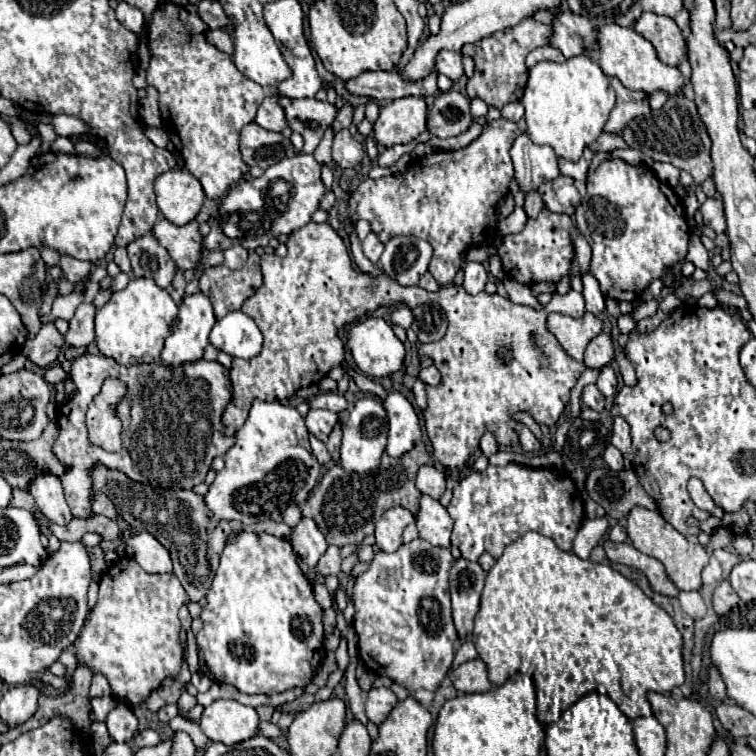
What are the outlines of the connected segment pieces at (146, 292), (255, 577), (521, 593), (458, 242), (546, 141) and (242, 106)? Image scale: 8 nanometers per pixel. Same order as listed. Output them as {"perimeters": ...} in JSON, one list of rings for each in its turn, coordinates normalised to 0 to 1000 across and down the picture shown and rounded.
{"perimeters":[[[[175,369],[167,382],[153,385],[146,398],[127,411],[127,456],[138,472],[172,485],[201,480],[217,462],[225,427],[235,414],[222,385],[212,382],[201,369]]],[[[315,702],[312,716],[296,724],[272,795],[265,813],[270,829],[259,840],[259,848],[286,901],[302,903],[328,919],[365,919],[386,909],[402,909],[413,901],[429,861],[423,858],[429,848],[426,803],[415,792],[410,769],[394,750],[381,713],[357,705]]],[[[696,705],[693,710],[688,710],[685,716],[680,716],[677,721],[672,721],[664,731],[664,737],[656,742],[656,747],[646,755],[643,761],[643,774],[638,782],[638,792],[635,792],[635,806],[627,816],[627,835],[624,835],[624,848],[630,853],[632,869],[643,877],[646,882],[646,898],[653,906],[664,906],[669,903],[669,898],[680,890],[692,890],[704,893],[706,898],[706,909],[709,909],[709,925],[712,925],[712,954],[720,959],[728,959],[733,954],[741,951],[743,940],[749,940],[754,933],[759,933],[767,922],[788,914],[796,919],[804,919],[817,938],[833,948],[857,948],[862,946],[862,938],[857,933],[854,917],[857,914],[868,914],[868,917],[886,917],[892,909],[905,903],[905,882],[902,882],[902,840],[894,832],[892,821],[886,819],[886,813],[870,803],[868,798],[862,798],[860,790],[854,790],[849,784],[847,776],[841,776],[836,769],[831,769],[828,763],[823,763],[817,755],[812,755],[807,747],[799,745],[783,745],[783,742],[772,742],[765,734],[759,734],[757,729],[743,729],[735,724],[735,718],[714,705]]],[[[667,155],[661,157],[643,157],[638,176],[627,184],[619,194],[606,200],[577,200],[556,210],[556,218],[545,218],[537,229],[503,234],[503,237],[484,237],[476,247],[466,255],[460,266],[460,284],[463,290],[484,290],[492,298],[492,308],[500,311],[505,321],[513,321],[519,313],[526,311],[548,311],[561,316],[571,324],[574,340],[569,345],[566,358],[574,364],[582,380],[598,374],[603,358],[608,356],[608,335],[619,327],[648,324],[656,316],[656,271],[659,266],[672,258],[672,242],[680,234],[680,221],[675,210],[675,194],[685,179],[685,165]]],[[[762,73],[746,83],[717,81],[701,91],[690,139],[696,144],[698,179],[712,192],[728,192],[738,208],[762,213],[772,194],[786,189],[796,176],[804,152],[815,139],[815,123],[807,102],[775,73]]],[[[217,4],[217,7],[206,9],[204,22],[196,30],[196,41],[198,41],[196,60],[201,67],[201,78],[198,78],[198,89],[193,97],[193,107],[196,107],[196,112],[206,115],[212,123],[214,168],[222,176],[222,181],[228,184],[230,194],[238,200],[238,205],[246,216],[246,224],[267,242],[272,261],[288,263],[310,242],[315,242],[317,234],[328,226],[325,216],[320,216],[320,208],[317,208],[315,173],[336,157],[339,144],[354,120],[349,120],[349,115],[344,115],[341,110],[325,104],[310,89],[304,73],[299,73],[299,70],[288,67],[286,62],[280,62],[278,57],[272,57],[270,44],[275,41],[275,36],[267,30],[267,25],[262,20],[249,17],[238,7]]]]}

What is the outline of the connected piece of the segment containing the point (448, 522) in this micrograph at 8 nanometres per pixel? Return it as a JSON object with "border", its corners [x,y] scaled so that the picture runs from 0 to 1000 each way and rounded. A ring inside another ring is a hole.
{"border":[[[556,657],[556,673],[550,679],[550,697],[553,708],[571,718],[574,724],[595,724],[595,705],[601,697],[598,684],[593,676],[571,657]]]}

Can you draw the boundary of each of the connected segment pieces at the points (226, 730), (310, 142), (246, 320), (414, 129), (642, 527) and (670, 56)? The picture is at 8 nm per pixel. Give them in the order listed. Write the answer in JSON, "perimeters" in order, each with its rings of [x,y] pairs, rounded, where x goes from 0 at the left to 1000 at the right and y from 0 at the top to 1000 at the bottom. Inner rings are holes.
{"perimeters":[[[[288,925],[270,935],[262,959],[278,980],[310,985],[341,970],[341,943],[336,935],[304,925]]],[[[368,128],[368,136],[376,144],[378,165],[386,171],[386,176],[397,176],[402,181],[405,202],[413,202],[421,194],[431,171],[447,152],[447,142],[434,134]]],[[[304,411],[286,425],[278,454],[307,472],[333,475],[347,462],[347,440],[325,414]]],[[[532,128],[511,136],[495,163],[500,192],[519,194],[542,189],[563,173],[563,136],[561,128]]],[[[839,671],[833,679],[831,679],[831,692],[828,692],[828,705],[831,705],[831,713],[833,718],[870,739],[878,750],[881,750],[881,761],[886,763],[886,769],[899,779],[899,782],[918,782],[918,779],[926,779],[929,769],[926,769],[926,755],[929,750],[937,745],[937,731],[934,726],[926,721],[926,718],[918,718],[913,713],[907,713],[905,708],[899,708],[892,697],[886,697],[870,675],[857,675],[852,671]]],[[[849,17],[847,25],[839,30],[839,41],[857,52],[868,73],[881,86],[897,86],[905,75],[905,54],[897,33],[886,22],[865,20],[865,17]]]]}

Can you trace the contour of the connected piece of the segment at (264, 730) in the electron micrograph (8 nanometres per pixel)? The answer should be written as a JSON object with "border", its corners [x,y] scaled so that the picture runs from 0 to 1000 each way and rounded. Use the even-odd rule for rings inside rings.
{"border":[[[345,954],[343,958],[343,963],[343,972],[353,976],[364,978],[373,972],[373,966],[368,962],[368,959],[358,955]]]}

